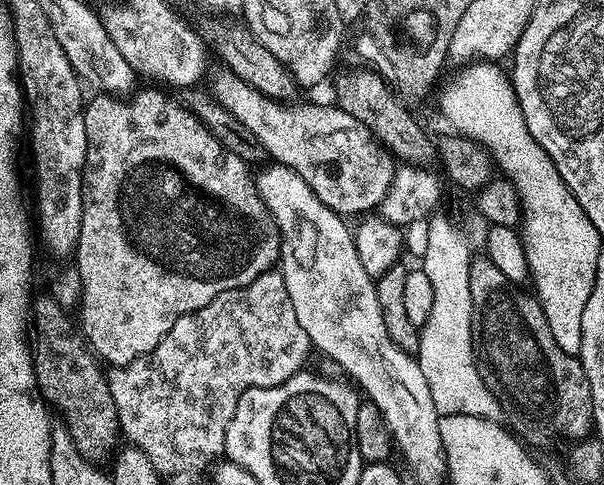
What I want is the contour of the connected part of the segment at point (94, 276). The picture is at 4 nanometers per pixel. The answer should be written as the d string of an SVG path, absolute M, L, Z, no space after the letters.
M150 88L147 92L142 92L134 101L125 104L126 100L119 98L117 95L107 94L94 94L85 101L84 112L84 125L85 133L87 135L87 160L86 165L83 168L83 221L80 225L80 236L76 249L76 265L80 274L80 282L82 283L82 296L80 301L80 308L82 308L82 320L80 316L80 327L82 329L83 336L86 337L86 343L90 345L94 350L95 356L99 361L105 362L110 366L121 366L124 364L131 364L133 360L139 360L141 356L149 356L153 352L154 347L162 341L164 334L168 334L168 330L172 330L172 326L183 316L184 314L192 314L196 310L200 310L204 306L208 306L208 302L212 302L212 298L216 298L220 294L224 294L228 290L236 290L237 288L243 288L248 286L256 279L260 274L271 271L279 263L279 248L281 246L281 234L278 232L277 225L273 220L273 214L271 214L261 200L261 196L258 194L255 186L255 179L252 177L252 172L249 172L247 161L241 160L236 154L232 154L232 150L228 150L224 146L220 146L220 142L216 142L216 138L212 133L205 128L200 121L194 117L194 115L183 108L181 103L177 99L174 100L170 96L165 96L162 92L157 92L156 89Z

